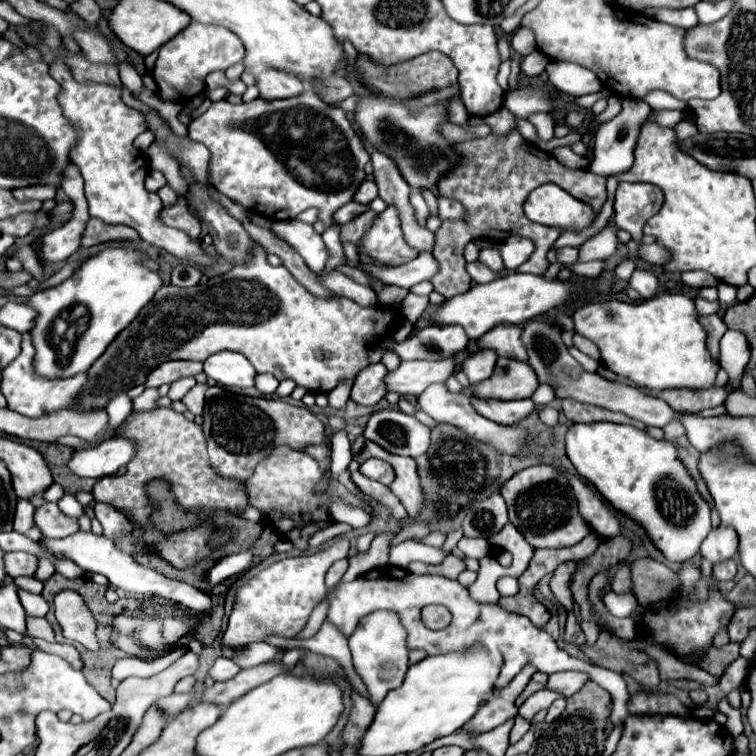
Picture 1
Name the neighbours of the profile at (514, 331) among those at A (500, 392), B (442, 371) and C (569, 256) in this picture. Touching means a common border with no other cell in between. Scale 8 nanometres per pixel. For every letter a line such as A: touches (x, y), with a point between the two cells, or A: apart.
A: touches (513, 358)
B: apart
C: apart

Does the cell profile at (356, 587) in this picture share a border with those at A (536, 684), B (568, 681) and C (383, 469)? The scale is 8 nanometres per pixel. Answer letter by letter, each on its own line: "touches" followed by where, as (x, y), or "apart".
A: touches (541, 672)
B: touches (571, 670)
C: apart

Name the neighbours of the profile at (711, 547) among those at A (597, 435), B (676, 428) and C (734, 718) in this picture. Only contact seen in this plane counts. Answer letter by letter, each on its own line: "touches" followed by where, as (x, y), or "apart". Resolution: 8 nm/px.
A: touches (705, 538)
B: apart
C: apart

